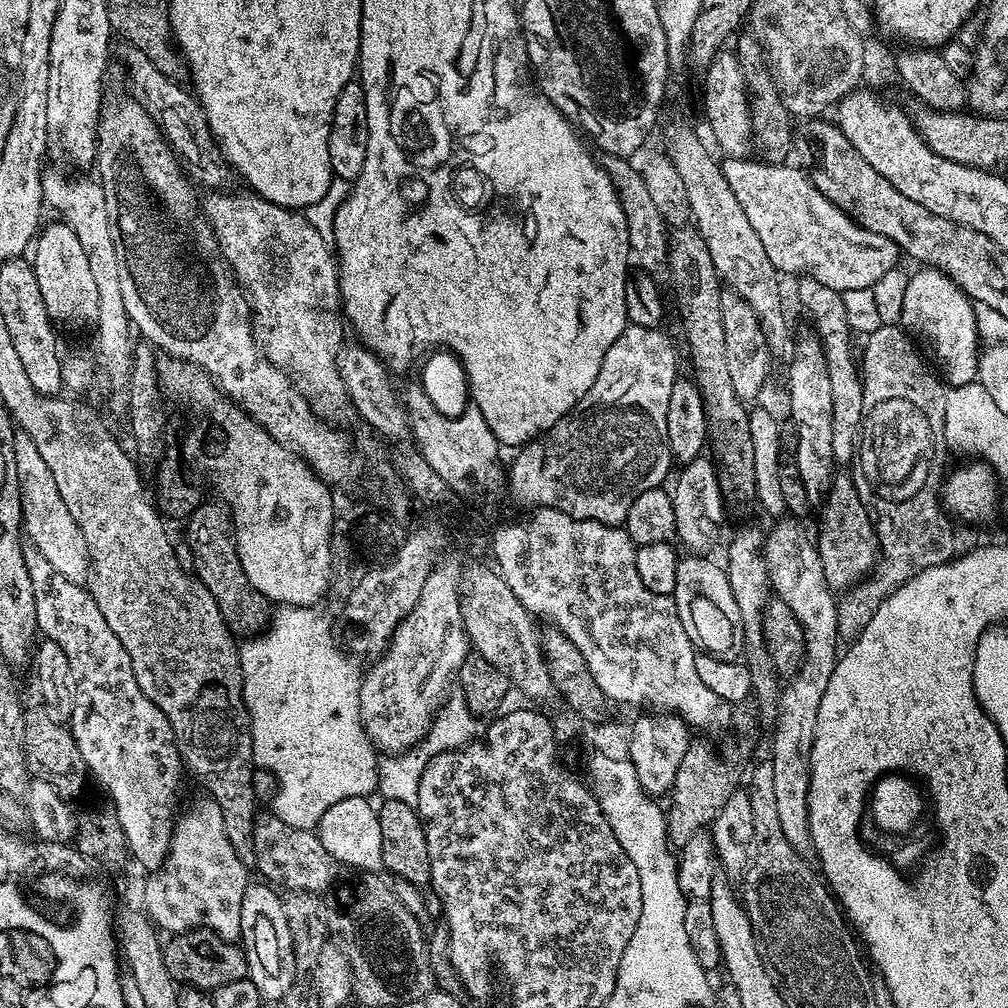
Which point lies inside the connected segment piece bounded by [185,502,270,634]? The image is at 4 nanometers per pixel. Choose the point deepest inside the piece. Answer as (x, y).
(209, 530)

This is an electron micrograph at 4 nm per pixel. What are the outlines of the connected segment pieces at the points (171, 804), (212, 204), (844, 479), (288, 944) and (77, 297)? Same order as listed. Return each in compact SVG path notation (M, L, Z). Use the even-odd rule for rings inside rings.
M25 547L24 558L26 570L30 570L30 582L34 586L34 610L39 635L58 642L70 662L74 698L70 727L74 742L78 742L78 750L86 762L91 779L97 780L108 791L105 792L107 799L116 807L131 859L137 860L147 870L155 870L164 863L168 845L172 843L174 817L177 815L176 791L180 788L182 773L182 761L176 748L172 724L166 714L158 710L158 706L146 698L146 694L142 694L130 666L130 654L126 654L122 642L118 642L118 634L114 634L106 618L102 618L102 610L98 610L98 602L94 602L91 591L84 584L75 584L62 578L62 574L58 574L58 570L54 570L54 566L50 566L50 562L46 562L46 558L42 558L42 554L38 554L34 547Z
M212 190L207 193L208 196L202 200L202 216L210 225L219 247L221 256L224 257L233 277L238 285L243 299L246 301L247 307L250 309L250 321L254 329L254 339L262 353L262 355L275 364L277 368L283 368L289 376L292 377L296 389L308 400L308 406L312 409L314 415L319 416L325 422L338 422L347 412L350 412L350 401L348 399L348 391L340 377L340 350L345 343L344 328L346 332L346 324L342 319L342 301L340 299L340 278L338 275L338 264L334 259L333 249L330 247L329 241L322 235L318 234L318 230L314 230L314 226L310 226L307 215L303 211L283 208L274 202L270 202L266 198L257 196L251 190L243 190L244 192L232 192L233 190Z
M837 471L832 477L818 511L820 511L820 533L814 536L814 543L829 588L833 593L840 594L859 584L873 571L872 567L874 569L877 567L878 557L881 555L879 539L847 471Z
M264 882L249 883L242 894L242 914L240 915L239 939L242 943L245 962L248 964L247 979L258 990L258 994L265 1001L271 1002L282 998L290 986L297 983L298 965L294 946L290 938L290 926L286 926L284 901L272 891Z
M47 224L39 229L30 256L34 278L38 278L38 290L42 290L42 302L46 302L46 314L60 330L69 328L72 332L84 332L87 328L95 329L99 322L99 310L98 285L94 283L90 270L93 257L82 250L78 234L74 234L68 224Z

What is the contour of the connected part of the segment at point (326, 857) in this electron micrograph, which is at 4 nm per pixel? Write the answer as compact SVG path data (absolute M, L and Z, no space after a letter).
M274 814L257 815L256 825L254 826L254 834L252 835L252 845L256 851L256 862L254 865L255 871L261 872L263 879L269 885L276 886L281 884L282 887L288 888L289 893L293 892L315 892L317 894L324 894L328 887L331 889L332 884L332 867L334 861L330 853L324 848L315 831L308 828L297 828L291 824L280 820Z

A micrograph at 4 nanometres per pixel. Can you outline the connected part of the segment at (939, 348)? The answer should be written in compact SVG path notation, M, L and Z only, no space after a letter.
M921 267L912 272L903 295L899 326L918 345L919 351L930 361L940 380L949 389L966 386L976 380L976 326L968 296L952 279L937 268Z

